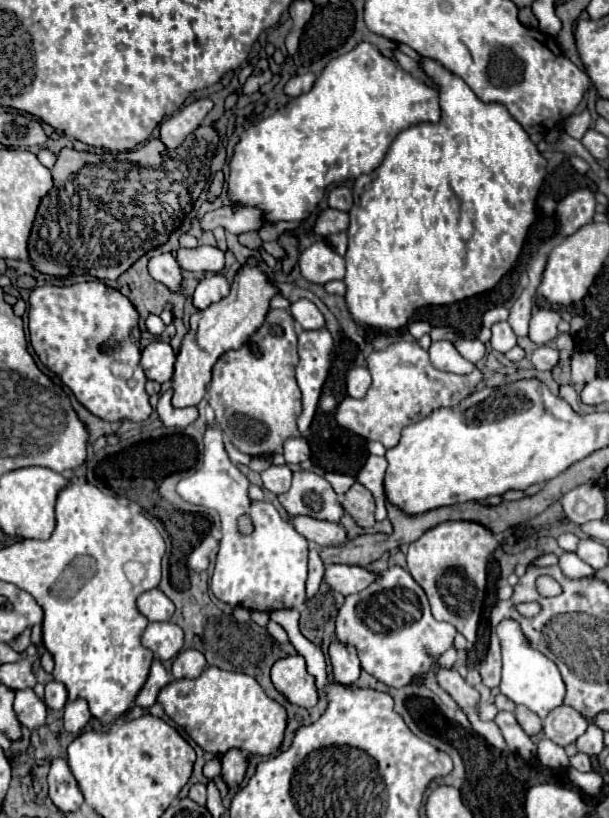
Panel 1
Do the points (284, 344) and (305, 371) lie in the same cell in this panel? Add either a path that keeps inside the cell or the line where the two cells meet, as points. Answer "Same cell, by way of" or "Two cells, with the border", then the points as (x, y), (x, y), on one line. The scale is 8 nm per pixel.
Two cells, with the border (299, 330), (297, 333), (299, 362), (295, 369), (295, 377), (297, 385), (301, 390), (302, 407), (297, 425), (302, 434)

